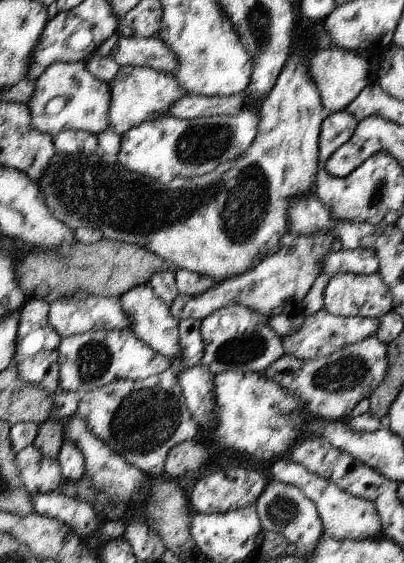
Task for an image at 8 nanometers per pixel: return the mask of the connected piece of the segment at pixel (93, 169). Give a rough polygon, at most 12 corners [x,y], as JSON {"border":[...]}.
{"border":[[303,46],[244,154],[165,184],[57,152],[71,231],[217,283],[284,248],[326,117]]}

